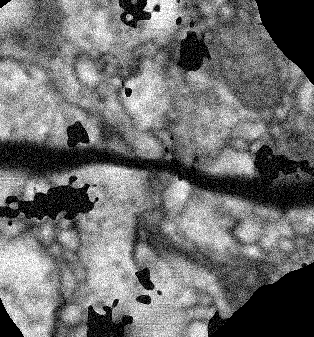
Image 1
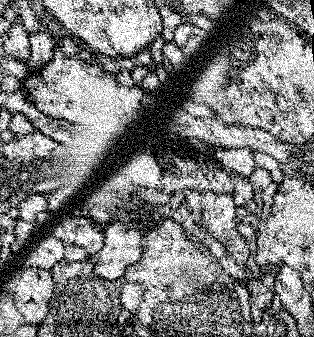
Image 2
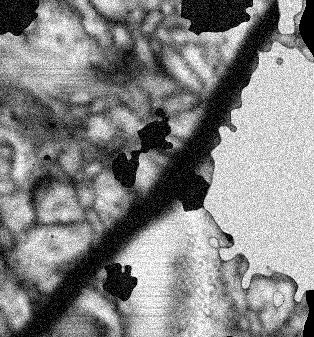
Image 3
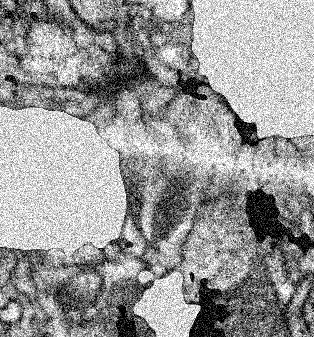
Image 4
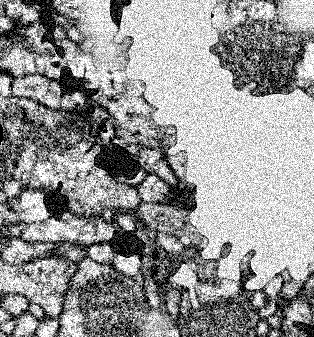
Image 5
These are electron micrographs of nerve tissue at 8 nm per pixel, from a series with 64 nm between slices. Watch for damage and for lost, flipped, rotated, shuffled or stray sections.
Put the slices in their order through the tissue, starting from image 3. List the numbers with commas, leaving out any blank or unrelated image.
3, 4, 2, 1, 5

